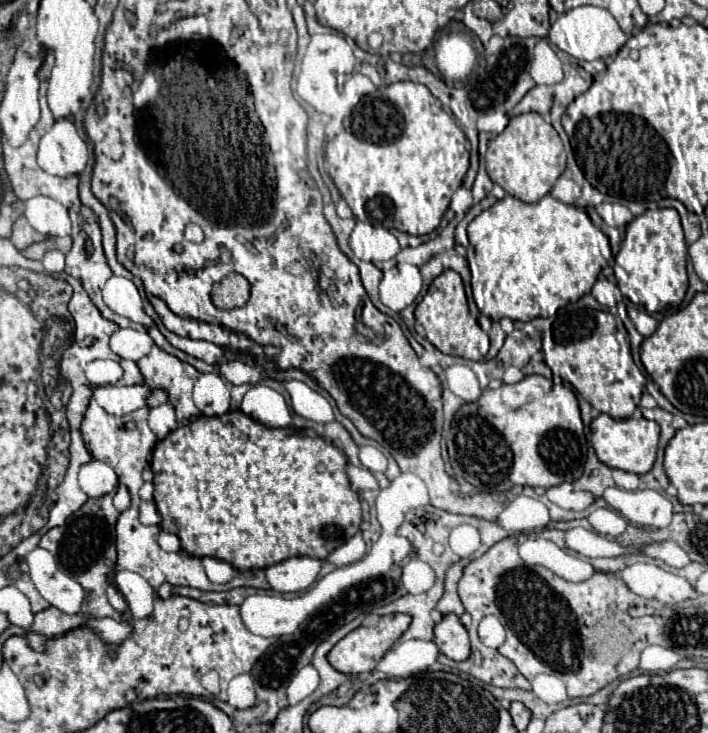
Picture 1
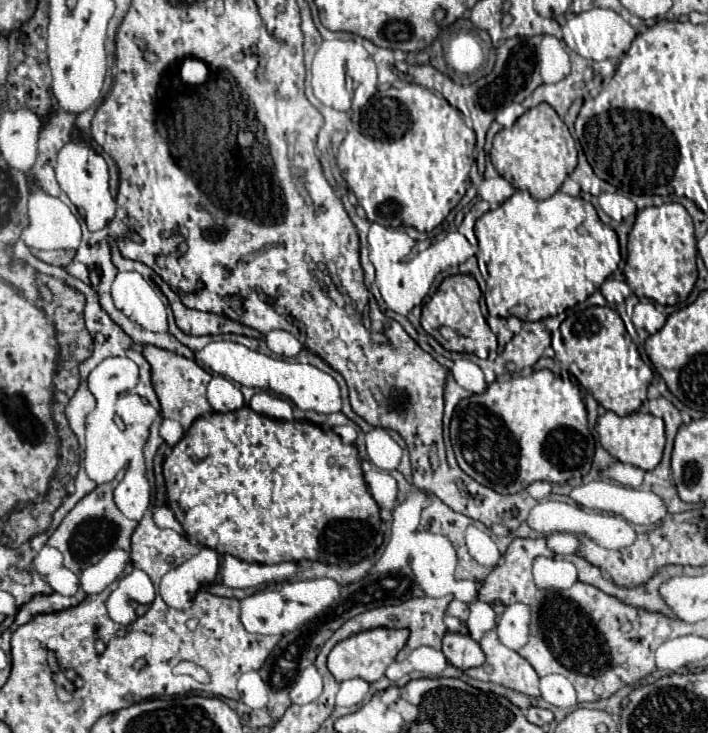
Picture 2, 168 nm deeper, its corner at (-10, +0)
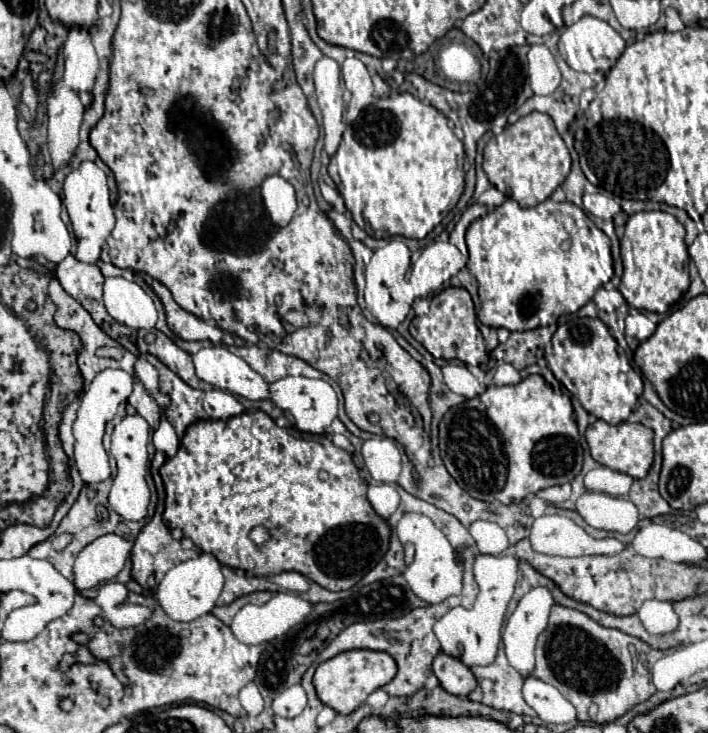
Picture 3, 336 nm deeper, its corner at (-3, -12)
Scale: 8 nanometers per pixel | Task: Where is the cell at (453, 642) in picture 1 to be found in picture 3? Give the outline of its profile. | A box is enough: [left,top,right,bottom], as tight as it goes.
[433,652,477,696]

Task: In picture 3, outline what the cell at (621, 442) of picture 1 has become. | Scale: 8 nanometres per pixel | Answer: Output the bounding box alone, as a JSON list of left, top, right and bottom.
[585,420,653,478]

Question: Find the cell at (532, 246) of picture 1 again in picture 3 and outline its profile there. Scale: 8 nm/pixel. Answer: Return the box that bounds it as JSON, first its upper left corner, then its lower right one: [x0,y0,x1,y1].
[467,198,614,332]

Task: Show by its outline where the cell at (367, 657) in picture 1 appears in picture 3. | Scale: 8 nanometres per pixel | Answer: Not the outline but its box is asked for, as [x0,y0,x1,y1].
[313,650,397,714]

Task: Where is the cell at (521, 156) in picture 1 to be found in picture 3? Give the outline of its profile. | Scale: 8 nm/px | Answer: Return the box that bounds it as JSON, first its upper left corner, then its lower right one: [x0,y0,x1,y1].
[483,112,571,208]

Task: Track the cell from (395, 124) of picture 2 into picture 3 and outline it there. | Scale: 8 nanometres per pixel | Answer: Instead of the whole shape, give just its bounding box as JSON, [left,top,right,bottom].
[329,94,465,240]

